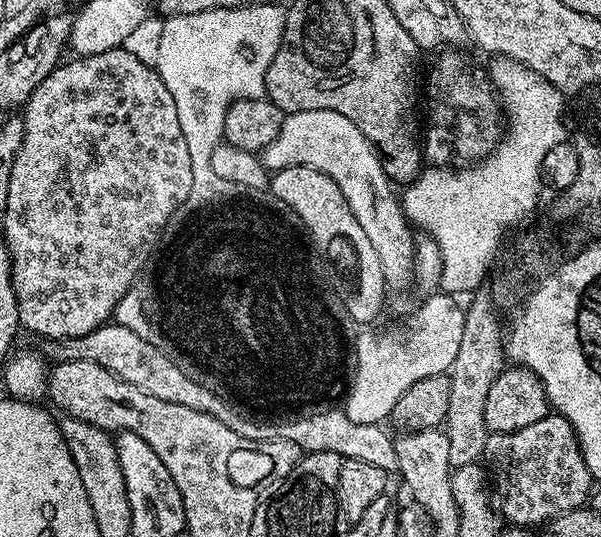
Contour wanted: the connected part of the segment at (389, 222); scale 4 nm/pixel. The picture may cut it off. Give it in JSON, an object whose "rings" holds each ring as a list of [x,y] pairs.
{"rings":[[[302,110],[285,115],[281,130],[262,151],[264,167],[269,170],[282,168],[313,168],[338,182],[354,218],[358,218],[366,238],[374,245],[378,262],[382,262],[385,285],[408,288],[418,276],[416,258],[417,241],[412,241],[413,225],[404,212],[404,205],[393,181],[384,173],[384,162],[379,152],[350,122],[334,110]]]}

